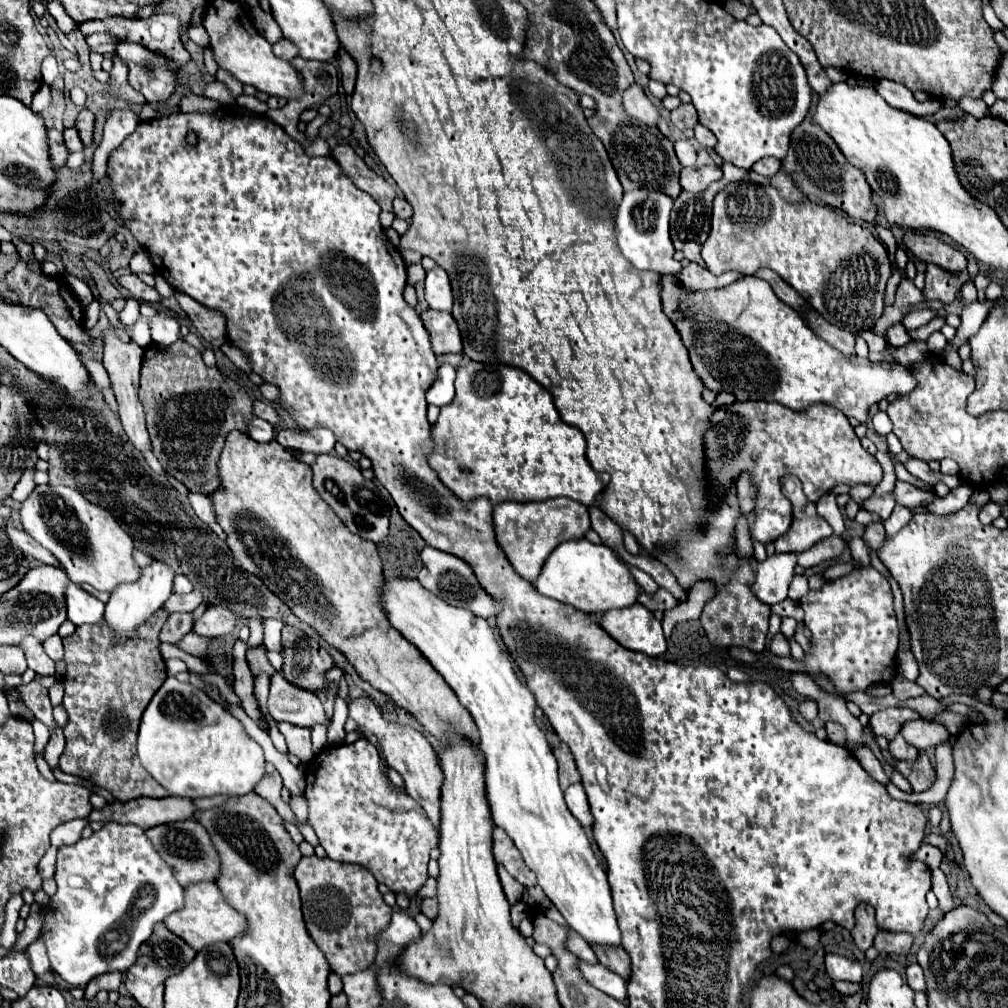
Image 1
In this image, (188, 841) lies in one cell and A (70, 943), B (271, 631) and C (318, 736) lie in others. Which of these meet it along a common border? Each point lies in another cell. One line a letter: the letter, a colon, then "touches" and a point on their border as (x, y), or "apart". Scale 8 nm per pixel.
A: touches (163, 859)
B: apart
C: apart

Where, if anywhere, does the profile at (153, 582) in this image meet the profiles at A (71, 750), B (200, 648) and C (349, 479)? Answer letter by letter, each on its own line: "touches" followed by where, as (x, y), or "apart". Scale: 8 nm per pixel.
A: touches (141, 625)
B: apart
C: apart

